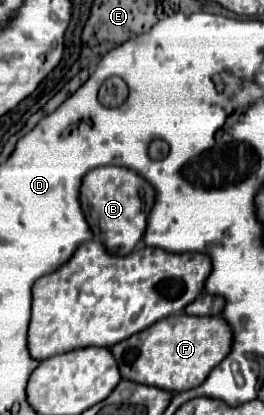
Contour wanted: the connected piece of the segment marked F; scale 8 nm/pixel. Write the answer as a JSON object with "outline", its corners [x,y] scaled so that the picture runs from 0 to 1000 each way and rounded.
{"outline":[[[686,752],[458,819],[458,829],[428,829],[413,848],[428,853],[466,916],[640,945],[693,945],[777,920],[777,906],[792,906],[792,896],[867,853],[875,814],[875,790],[837,761],[716,761]]]}

